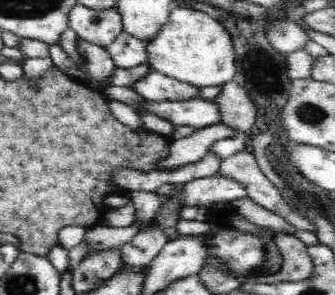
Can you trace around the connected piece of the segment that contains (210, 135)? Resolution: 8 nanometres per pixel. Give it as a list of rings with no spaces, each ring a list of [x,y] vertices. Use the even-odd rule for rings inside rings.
[[[221,123],[197,128],[191,135],[172,139],[168,157],[159,161],[155,170],[171,169],[201,161],[215,143],[237,135],[240,134]]]

